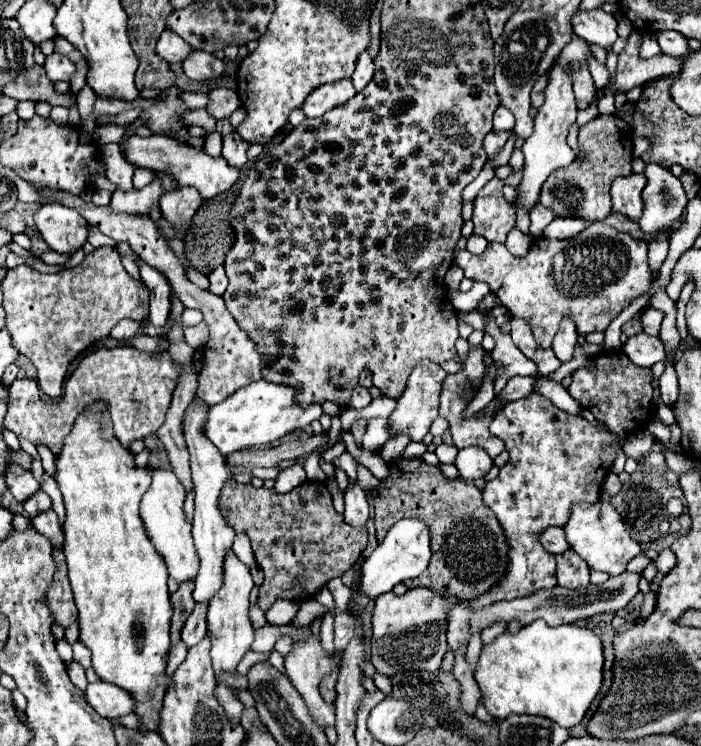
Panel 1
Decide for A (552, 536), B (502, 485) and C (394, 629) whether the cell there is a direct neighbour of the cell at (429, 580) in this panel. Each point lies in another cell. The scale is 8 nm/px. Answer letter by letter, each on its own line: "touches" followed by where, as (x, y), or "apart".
A: apart
B: touches (507, 543)
C: touches (435, 591)

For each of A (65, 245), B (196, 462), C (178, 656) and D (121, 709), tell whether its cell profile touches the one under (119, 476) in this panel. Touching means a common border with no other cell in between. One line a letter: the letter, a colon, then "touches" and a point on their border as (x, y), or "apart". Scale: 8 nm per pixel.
A: apart
B: apart
C: touches (166, 666)
D: touches (123, 689)

